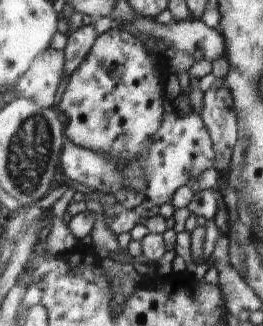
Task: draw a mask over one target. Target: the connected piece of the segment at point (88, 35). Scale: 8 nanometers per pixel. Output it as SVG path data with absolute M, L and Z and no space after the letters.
M93 23L82 25L77 30L67 34L67 44L64 48L65 66L63 76L70 76L74 70L85 60L98 36L95 34Z

